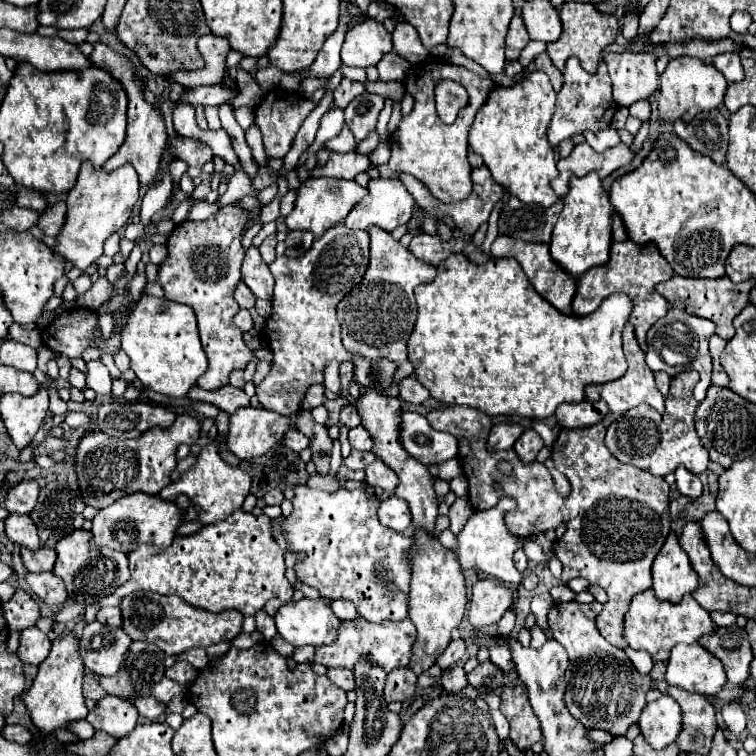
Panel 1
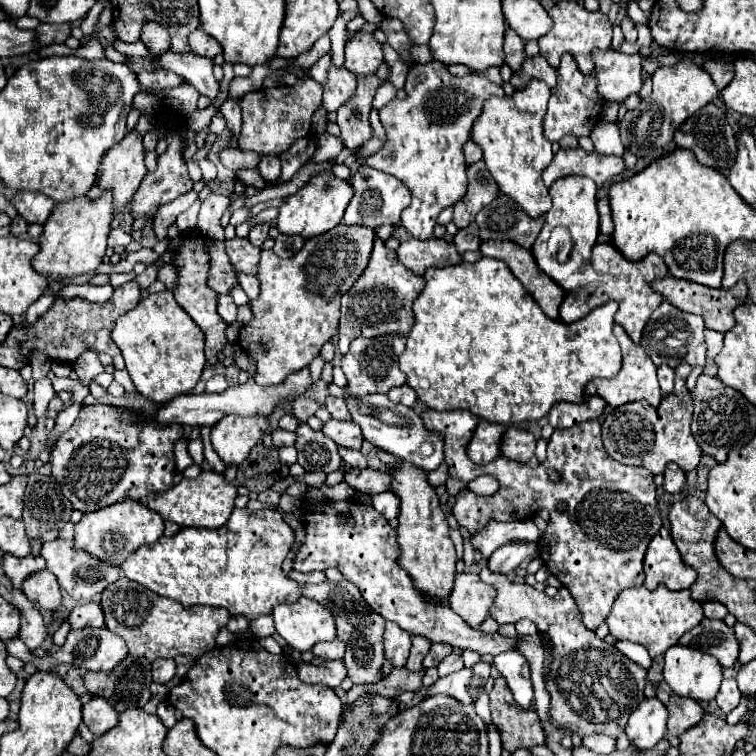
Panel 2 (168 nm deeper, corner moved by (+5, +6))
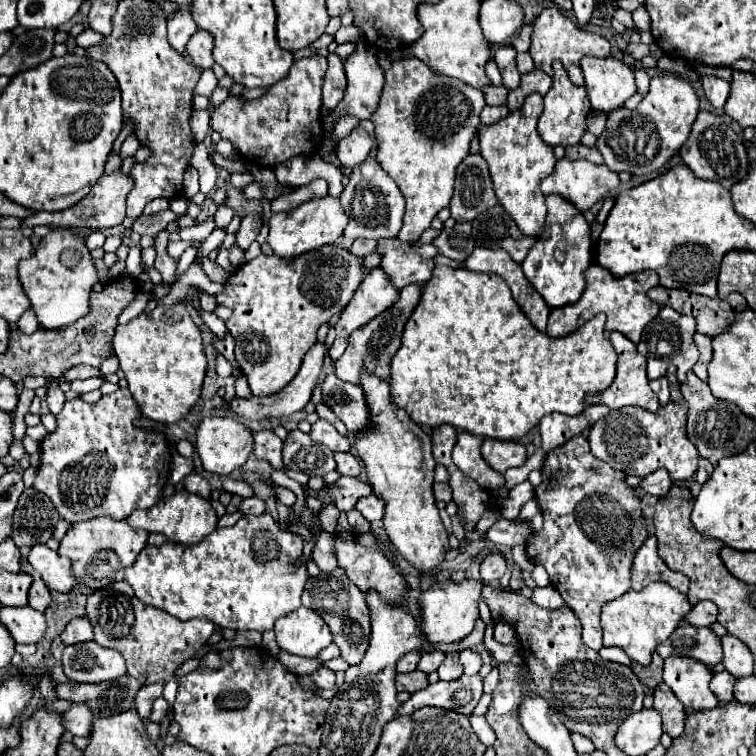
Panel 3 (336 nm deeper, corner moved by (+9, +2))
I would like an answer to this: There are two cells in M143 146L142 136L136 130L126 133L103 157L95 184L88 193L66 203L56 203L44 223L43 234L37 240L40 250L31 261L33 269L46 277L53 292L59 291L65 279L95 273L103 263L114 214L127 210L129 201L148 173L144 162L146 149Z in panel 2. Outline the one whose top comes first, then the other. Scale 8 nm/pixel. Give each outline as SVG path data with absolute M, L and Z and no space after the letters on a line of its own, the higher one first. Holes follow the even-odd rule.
M136 130L126 133L123 139L120 139L119 143L114 147L111 147L103 157L95 184L86 193L86 198L96 200L103 193L110 192L112 194L112 211L114 214L124 213L127 210L129 201L132 200L133 194L139 190L145 174L148 173L144 162L146 149L143 146L142 136Z
M110 192L103 193L96 200L89 200L82 195L66 203L56 203L44 223L43 234L37 240L40 250L31 261L33 269L46 277L50 290L59 291L65 279L97 271L108 247L107 236L113 217Z

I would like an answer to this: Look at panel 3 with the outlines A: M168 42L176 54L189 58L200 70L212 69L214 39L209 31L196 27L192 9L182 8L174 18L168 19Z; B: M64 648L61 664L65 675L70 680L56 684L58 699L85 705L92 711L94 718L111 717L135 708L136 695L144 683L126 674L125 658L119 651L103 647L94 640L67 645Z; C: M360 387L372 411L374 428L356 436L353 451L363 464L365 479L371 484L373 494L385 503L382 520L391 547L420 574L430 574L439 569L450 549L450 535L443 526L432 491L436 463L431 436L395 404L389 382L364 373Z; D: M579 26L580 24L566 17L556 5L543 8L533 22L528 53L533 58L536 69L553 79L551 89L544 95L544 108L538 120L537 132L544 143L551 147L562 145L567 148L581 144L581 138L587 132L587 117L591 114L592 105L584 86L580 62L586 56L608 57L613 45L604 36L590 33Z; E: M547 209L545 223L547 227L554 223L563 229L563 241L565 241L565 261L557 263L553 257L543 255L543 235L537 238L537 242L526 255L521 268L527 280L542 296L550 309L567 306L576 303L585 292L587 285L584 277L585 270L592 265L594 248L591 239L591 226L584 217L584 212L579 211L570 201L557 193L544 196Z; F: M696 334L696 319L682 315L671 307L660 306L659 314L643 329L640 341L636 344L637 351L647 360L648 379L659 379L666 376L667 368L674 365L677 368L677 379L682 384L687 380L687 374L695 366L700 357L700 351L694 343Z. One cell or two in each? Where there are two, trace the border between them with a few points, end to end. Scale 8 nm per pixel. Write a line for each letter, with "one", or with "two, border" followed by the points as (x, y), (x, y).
A: two, border (199, 29), (186, 43), (185, 52), (188, 57)
B: two, border (125, 674), (123, 673), (114, 679), (101, 682), (77, 682), (70, 680)
C: one
D: two, border (552, 76), (551, 65), (557, 59), (562, 63), (567, 76), (575, 84), (583, 86)
E: one
F: one

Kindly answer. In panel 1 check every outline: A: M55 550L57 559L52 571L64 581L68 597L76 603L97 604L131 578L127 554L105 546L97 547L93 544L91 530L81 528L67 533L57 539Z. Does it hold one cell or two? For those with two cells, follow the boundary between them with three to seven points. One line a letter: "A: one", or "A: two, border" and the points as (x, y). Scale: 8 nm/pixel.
A: one

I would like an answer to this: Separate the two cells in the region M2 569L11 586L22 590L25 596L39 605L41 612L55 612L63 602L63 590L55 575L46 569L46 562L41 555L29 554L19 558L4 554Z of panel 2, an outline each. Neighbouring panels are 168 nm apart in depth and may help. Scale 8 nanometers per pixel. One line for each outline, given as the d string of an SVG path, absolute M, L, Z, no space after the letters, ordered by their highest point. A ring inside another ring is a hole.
M4 554L2 558L4 575L9 578L14 589L22 590L22 583L27 580L27 577L37 574L37 571L46 569L45 559L40 554L36 555L36 557L33 554L29 554L23 558Z
M47 569L27 577L22 583L22 591L28 599L39 605L41 612L55 612L63 602L63 590L55 575Z

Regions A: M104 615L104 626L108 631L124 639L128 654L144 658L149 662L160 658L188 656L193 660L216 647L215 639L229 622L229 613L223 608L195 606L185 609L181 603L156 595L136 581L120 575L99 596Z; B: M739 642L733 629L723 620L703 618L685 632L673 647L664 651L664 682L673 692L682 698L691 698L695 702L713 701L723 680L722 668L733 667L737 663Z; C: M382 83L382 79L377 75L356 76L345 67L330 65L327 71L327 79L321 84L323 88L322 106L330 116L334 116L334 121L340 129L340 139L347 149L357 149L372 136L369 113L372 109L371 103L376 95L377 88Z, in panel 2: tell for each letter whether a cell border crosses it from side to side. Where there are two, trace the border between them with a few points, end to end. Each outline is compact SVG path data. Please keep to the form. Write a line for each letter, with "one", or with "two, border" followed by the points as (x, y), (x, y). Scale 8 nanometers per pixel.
A: one
B: two, border (677, 644), (691, 646), (710, 654), (722, 667)
C: two, border (357, 76), (354, 93), (335, 112), (334, 116)

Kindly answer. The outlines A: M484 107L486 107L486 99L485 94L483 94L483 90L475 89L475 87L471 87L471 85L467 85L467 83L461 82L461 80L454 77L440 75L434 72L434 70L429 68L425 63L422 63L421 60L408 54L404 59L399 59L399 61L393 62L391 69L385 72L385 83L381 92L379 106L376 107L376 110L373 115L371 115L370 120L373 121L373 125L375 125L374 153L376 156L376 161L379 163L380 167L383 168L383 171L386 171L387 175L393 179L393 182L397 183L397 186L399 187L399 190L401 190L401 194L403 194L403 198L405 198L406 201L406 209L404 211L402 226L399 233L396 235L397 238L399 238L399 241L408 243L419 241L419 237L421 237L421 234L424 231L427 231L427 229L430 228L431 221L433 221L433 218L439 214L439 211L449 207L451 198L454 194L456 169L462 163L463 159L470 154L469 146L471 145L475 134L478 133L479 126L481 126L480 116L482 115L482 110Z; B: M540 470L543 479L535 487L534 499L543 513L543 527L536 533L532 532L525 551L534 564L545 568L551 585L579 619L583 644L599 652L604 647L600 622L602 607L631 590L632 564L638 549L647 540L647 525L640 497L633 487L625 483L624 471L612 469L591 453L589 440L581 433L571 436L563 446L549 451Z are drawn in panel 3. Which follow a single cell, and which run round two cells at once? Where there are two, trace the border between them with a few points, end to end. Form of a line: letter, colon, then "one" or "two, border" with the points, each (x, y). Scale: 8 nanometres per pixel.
A: one
B: one

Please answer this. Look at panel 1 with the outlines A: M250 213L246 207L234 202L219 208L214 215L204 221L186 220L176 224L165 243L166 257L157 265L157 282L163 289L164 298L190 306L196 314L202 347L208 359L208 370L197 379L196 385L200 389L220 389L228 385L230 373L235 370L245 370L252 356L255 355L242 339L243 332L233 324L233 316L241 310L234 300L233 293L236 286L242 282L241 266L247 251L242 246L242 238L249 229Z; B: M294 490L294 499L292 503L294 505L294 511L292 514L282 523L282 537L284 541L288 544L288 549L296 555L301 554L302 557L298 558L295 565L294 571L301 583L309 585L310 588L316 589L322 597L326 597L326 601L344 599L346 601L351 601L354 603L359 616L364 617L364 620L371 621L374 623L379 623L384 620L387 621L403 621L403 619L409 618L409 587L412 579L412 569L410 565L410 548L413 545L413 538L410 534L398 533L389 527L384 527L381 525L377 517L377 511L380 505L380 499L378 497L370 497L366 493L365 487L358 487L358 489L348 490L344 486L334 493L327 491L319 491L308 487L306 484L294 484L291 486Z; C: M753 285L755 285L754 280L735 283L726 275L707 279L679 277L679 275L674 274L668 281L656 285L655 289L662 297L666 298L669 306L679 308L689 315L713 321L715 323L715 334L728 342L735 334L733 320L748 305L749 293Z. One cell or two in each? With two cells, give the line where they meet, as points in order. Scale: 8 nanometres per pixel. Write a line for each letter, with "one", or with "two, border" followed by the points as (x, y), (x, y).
A: one
B: one
C: one

